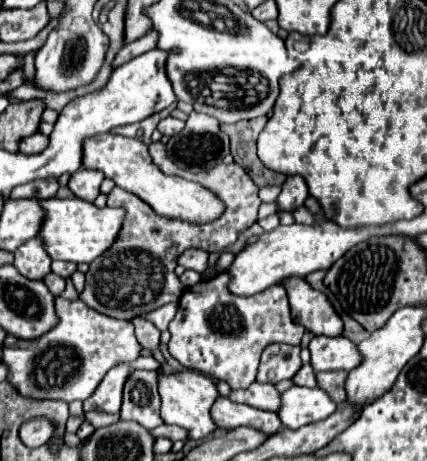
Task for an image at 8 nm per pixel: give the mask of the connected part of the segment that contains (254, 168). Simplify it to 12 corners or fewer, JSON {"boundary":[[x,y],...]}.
{"boundary":[[268,116],[220,126],[230,154],[260,188],[282,186],[284,174],[256,156],[256,138]]}

